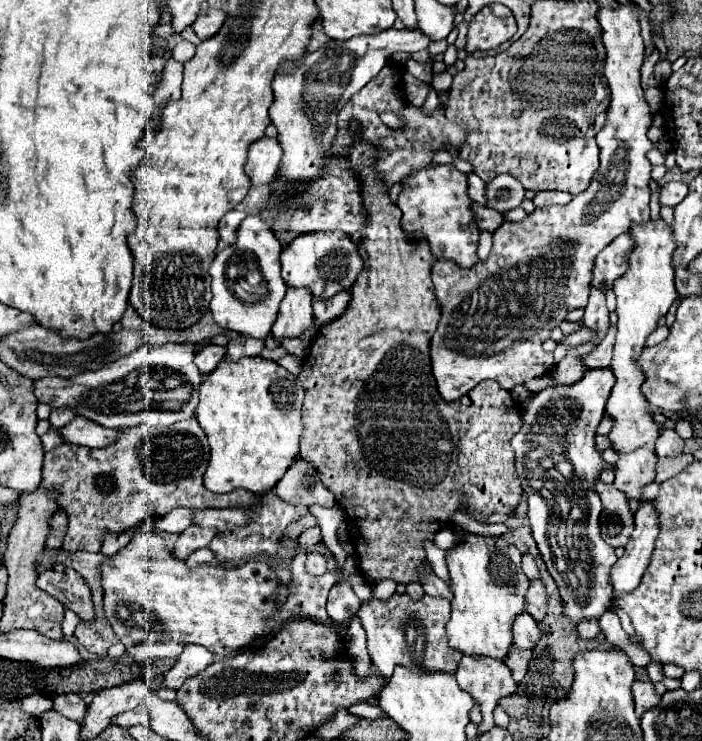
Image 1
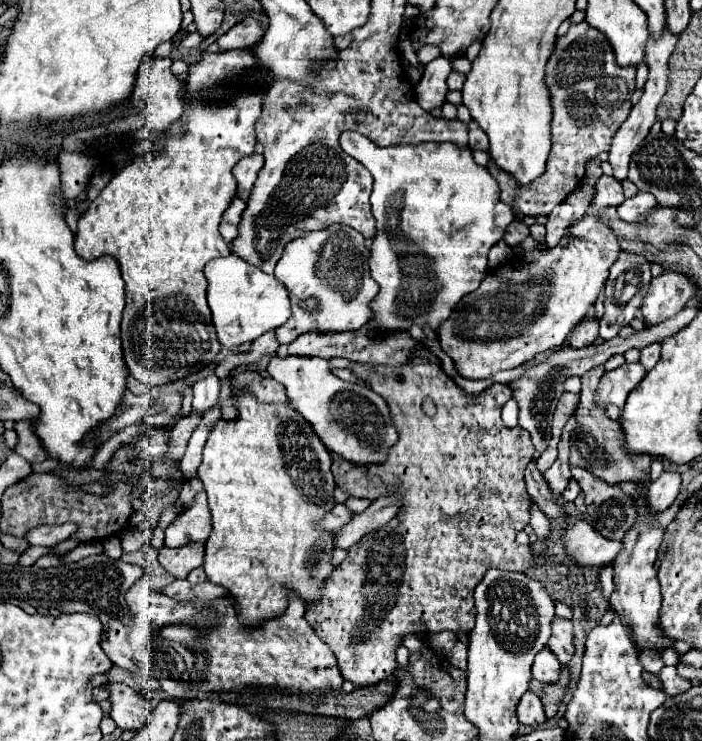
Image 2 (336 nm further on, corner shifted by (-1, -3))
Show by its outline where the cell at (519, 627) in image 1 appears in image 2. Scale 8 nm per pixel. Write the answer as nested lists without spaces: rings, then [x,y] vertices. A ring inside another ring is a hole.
[[[543,647],[533,661],[533,677],[541,683],[553,683],[557,681],[559,671],[561,671],[561,663],[557,661],[557,657],[547,647]]]

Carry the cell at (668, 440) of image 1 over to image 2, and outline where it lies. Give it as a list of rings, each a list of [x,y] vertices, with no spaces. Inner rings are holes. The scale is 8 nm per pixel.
[[[671,469],[663,471],[659,475],[659,479],[649,485],[649,497],[647,499],[653,507],[653,511],[667,509],[675,501],[675,497],[679,495],[679,489],[681,489],[681,473],[671,471]]]

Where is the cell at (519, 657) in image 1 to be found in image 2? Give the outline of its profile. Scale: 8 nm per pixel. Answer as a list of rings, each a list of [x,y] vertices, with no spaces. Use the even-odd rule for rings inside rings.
[[[563,671],[561,679],[557,683],[537,683],[537,679],[529,681],[529,691],[533,691],[543,701],[547,719],[551,719],[557,713],[557,705],[563,699],[565,685],[567,685],[567,671]]]

